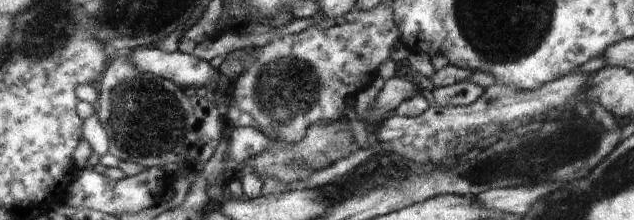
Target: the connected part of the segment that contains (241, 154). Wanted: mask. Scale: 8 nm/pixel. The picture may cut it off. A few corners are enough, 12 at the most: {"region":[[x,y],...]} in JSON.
{"region":[[235,126],[230,133],[226,171],[238,167],[275,142],[257,129]]}

